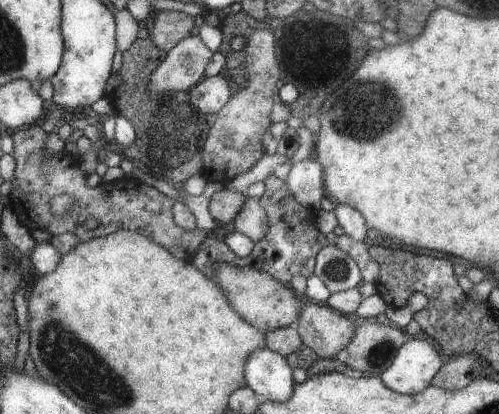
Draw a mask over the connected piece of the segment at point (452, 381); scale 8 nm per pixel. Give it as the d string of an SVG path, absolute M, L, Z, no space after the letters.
M461 354L453 357L435 374L432 385L447 391L459 391L467 387L469 383L481 377L483 367L481 361L469 354Z

